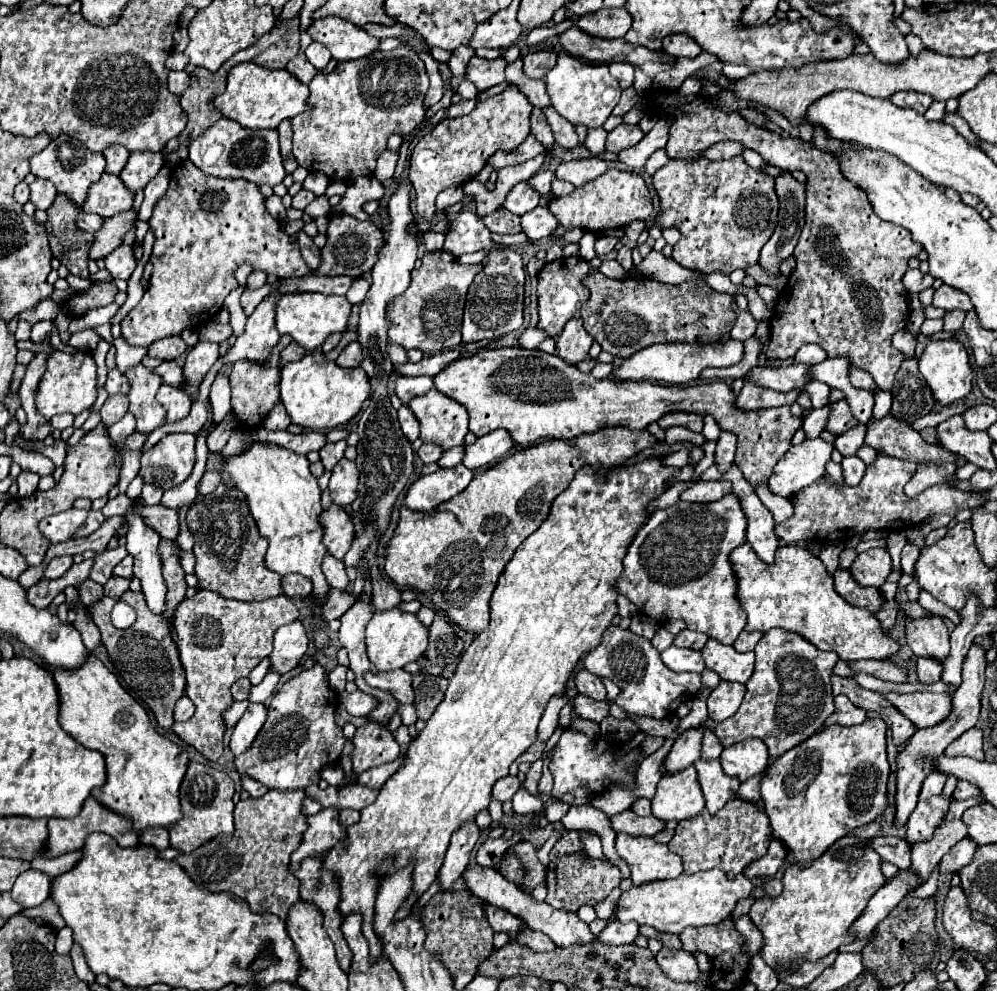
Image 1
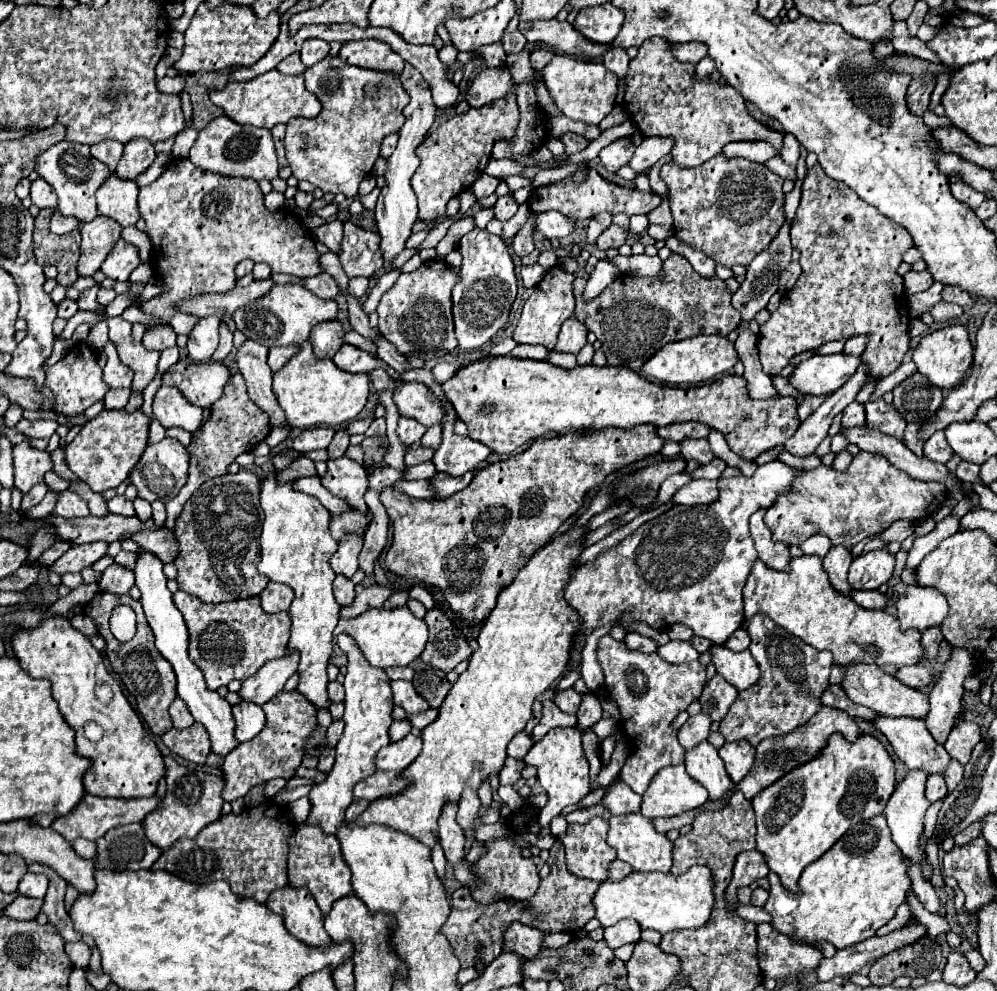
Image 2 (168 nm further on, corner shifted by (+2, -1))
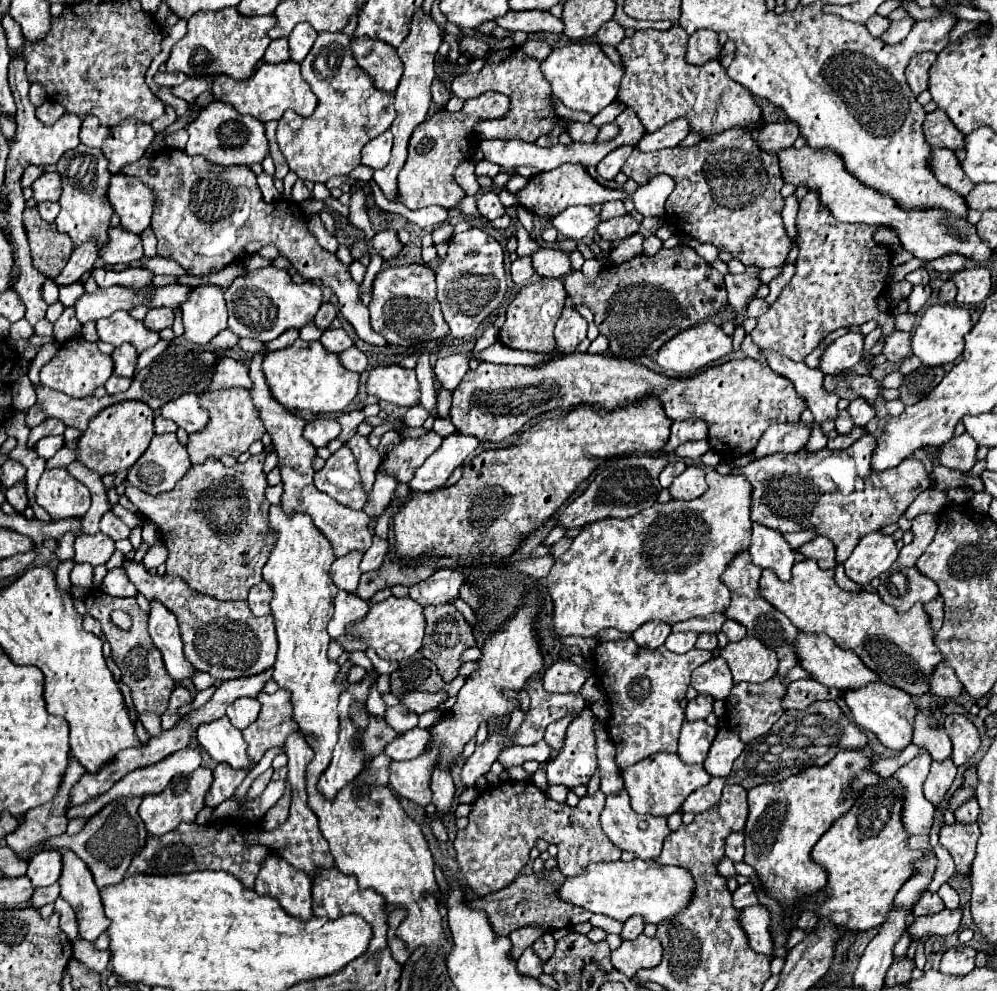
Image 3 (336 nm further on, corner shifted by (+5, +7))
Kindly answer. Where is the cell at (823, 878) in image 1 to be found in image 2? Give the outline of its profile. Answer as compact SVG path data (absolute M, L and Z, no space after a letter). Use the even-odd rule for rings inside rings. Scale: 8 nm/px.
M884 814L854 824L824 856L814 860L800 876L800 894L786 890L774 872L770 872L766 878L770 882L770 898L764 908L774 918L772 926L782 934L794 934L794 940L798 942L832 942L836 948L848 948L874 936L880 926L888 924L894 918L896 908L906 900L906 892L912 886L908 878L908 864L904 864L904 854L890 838Z

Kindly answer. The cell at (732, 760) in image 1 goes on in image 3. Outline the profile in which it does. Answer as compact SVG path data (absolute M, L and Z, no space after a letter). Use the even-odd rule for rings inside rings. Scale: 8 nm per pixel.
M721 728L713 740L713 746L709 750L709 756L705 760L705 770L711 776L729 776L733 762L743 752L745 744L739 740L739 736L727 728Z

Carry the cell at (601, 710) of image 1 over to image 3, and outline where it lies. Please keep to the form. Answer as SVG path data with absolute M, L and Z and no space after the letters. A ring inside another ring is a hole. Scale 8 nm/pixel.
M569 660L555 662L543 676L543 688L553 694L579 692L583 682L591 676L591 668L581 668Z

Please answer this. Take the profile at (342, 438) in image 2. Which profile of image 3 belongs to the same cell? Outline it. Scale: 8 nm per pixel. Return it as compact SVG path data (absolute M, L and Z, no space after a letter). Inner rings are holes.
M353 410L353 412L343 412L337 420L341 424L341 434L339 434L339 440L345 444L357 430L357 426L363 422L363 412L361 410Z

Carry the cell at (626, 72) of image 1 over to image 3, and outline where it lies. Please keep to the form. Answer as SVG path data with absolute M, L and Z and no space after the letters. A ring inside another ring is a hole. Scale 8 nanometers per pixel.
M609 20L607 24L601 26L601 30L597 32L597 38L601 46L617 46L625 38L625 30L617 22Z

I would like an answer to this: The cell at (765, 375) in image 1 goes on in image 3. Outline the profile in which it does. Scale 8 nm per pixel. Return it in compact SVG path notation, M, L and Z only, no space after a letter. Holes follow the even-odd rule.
M847 332L823 350L819 358L819 370L823 374L839 376L849 368L853 368L855 364L859 364L861 350L863 350L863 336Z

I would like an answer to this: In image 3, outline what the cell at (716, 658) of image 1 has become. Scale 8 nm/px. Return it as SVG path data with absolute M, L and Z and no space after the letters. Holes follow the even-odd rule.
M743 638L741 642L727 644L721 658L729 664L733 682L763 682L777 670L777 654L761 644L757 638Z

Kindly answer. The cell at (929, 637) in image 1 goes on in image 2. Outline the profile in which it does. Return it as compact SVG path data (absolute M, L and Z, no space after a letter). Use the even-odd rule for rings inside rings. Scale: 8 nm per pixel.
M892 578L888 582L888 590L892 590L890 600L896 606L902 632L910 628L922 632L930 624L942 624L946 618L948 604L944 594L940 594L936 588L904 584L900 578Z

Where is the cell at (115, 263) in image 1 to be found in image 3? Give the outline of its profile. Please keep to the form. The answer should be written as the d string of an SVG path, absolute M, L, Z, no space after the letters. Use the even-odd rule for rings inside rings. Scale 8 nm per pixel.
M121 226L109 228L109 244L105 244L105 248L101 248L99 256L111 266L137 262L143 256L141 238Z

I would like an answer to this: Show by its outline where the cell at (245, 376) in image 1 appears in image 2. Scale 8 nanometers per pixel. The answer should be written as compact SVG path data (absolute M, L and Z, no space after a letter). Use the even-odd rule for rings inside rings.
M234 374L228 384L224 386L224 394L222 398L210 406L210 416L208 420L202 424L200 434L196 438L192 438L192 442L188 444L188 454L190 454L190 468L188 468L188 482L184 484L184 488L178 492L176 498L166 502L166 512L168 512L168 520L166 526L172 530L174 518L180 514L180 508L184 506L184 502L188 500L188 496L192 496L192 492L204 484L206 480L212 480L216 476L224 476L228 472L228 466L244 452L252 452L270 432L270 424L268 424L268 416L264 416L260 412L260 408L256 408L256 404L252 404L252 400L248 398L246 392L246 384L244 378L240 374Z

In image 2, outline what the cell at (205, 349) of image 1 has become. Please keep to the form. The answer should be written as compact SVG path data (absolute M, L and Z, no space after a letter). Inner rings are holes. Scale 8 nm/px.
M206 316L196 322L194 330L188 334L188 352L194 362L210 360L218 346L218 328L220 328L218 316Z

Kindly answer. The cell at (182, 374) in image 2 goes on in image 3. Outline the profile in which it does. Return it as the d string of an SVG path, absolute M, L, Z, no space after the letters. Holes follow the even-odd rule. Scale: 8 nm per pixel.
M221 356L217 364L213 364L207 390L223 390L223 388L235 388L235 386L243 386L243 388L251 386L247 366L229 356Z

